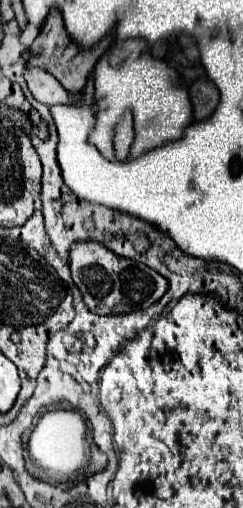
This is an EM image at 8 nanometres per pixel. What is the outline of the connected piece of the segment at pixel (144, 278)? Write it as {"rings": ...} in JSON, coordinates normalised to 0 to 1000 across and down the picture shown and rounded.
{"rings":[[[305,476],[288,488],[288,535],[305,559],[329,567],[354,602],[395,618],[510,618],[626,602],[691,571],[675,551],[617,524],[502,508],[412,476]]]}

